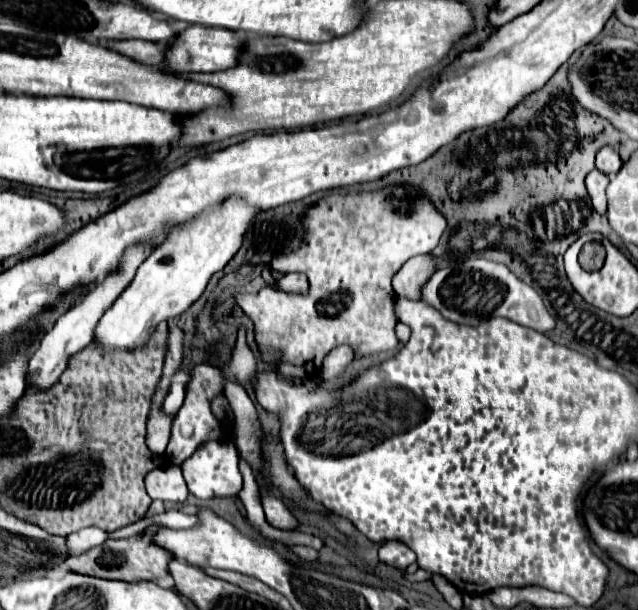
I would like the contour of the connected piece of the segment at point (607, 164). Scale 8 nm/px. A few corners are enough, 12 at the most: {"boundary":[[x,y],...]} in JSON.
{"boundary":[[603,146],[597,152],[597,170],[615,176],[621,158],[615,148]]}

